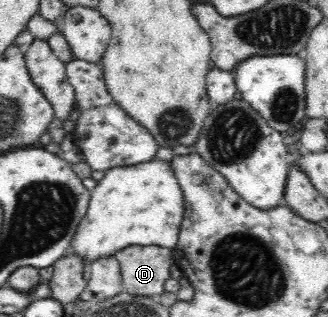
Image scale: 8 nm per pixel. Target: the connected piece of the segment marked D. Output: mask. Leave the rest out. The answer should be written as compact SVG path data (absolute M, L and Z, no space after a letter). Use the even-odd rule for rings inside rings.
M130 246L113 255L118 260L124 291L135 296L158 298L165 291L165 281L170 278L170 267L175 263L173 250L160 246Z

